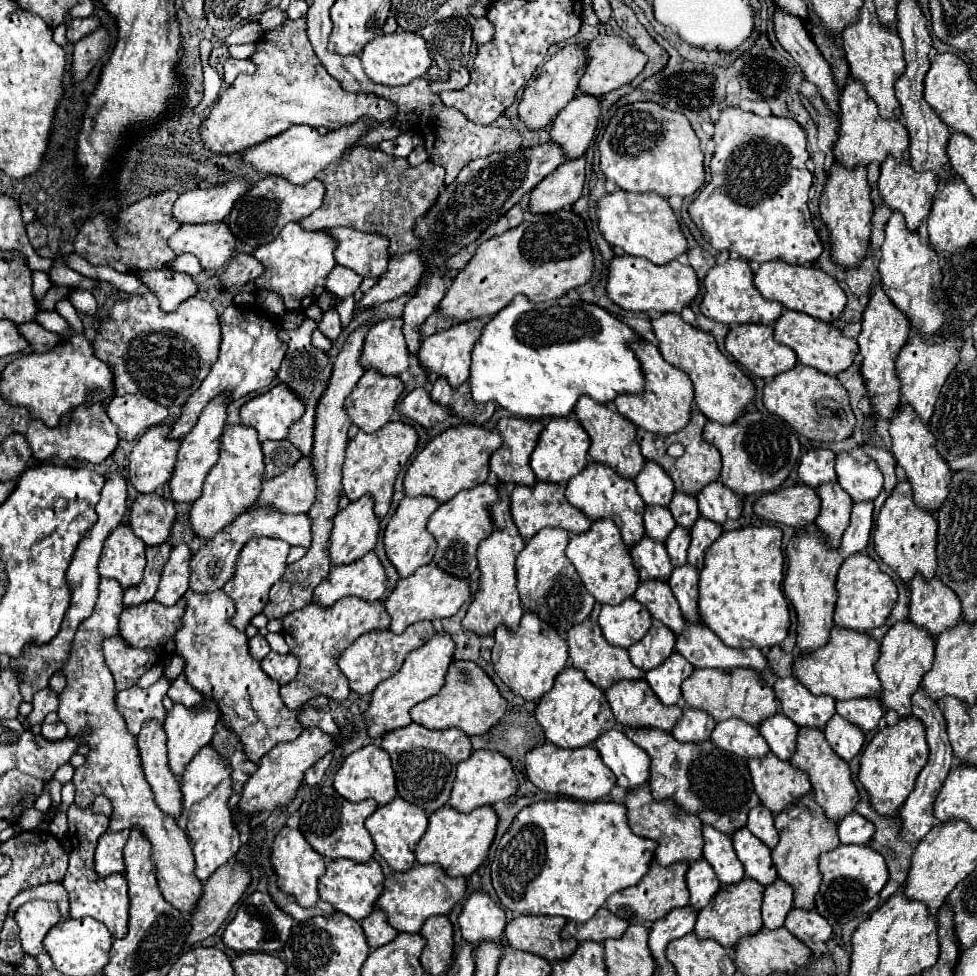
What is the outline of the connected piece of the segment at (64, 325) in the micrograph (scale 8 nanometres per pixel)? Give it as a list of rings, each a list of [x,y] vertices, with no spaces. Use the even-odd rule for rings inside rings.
[[[45,310],[45,312],[41,312],[41,314],[37,316],[37,322],[39,322],[43,328],[51,330],[51,332],[69,332],[69,330],[71,330],[69,322],[67,322],[61,314],[57,314],[55,310]]]

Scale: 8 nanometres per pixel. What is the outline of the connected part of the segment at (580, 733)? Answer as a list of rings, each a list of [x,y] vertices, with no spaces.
[[[565,668],[557,674],[553,688],[539,700],[535,716],[545,730],[545,736],[561,748],[583,748],[593,744],[601,734],[615,728],[615,716],[605,694],[591,684],[577,668]]]

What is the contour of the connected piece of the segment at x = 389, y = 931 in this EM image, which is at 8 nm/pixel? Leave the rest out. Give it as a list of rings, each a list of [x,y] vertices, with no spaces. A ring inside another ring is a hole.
[[[375,908],[371,916],[361,920],[361,926],[367,934],[367,942],[369,942],[371,950],[391,942],[399,934],[395,928],[391,928],[391,924],[387,922],[387,914],[383,914],[383,910],[379,910],[379,908]]]

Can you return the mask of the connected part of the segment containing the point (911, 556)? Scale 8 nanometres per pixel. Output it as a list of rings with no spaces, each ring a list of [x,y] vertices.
[[[901,480],[893,488],[891,496],[885,500],[875,528],[875,550],[885,564],[889,564],[897,576],[907,584],[915,572],[921,572],[925,578],[931,578],[937,570],[935,560],[935,542],[937,542],[937,522],[935,514],[923,514],[915,502],[911,502],[911,484]]]

